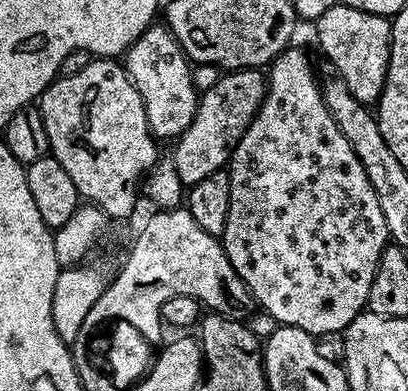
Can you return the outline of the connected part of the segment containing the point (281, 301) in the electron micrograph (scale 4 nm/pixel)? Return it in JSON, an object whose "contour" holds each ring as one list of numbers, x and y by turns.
{"contour":[[290,47,285,49,272,61,267,69,267,88,260,109,253,116,253,122,233,148,233,156,227,166,231,183,231,207,227,215,227,227,223,234,223,244,227,259,231,259,231,267,239,275,241,282,249,289,254,302,265,308,269,317,274,317,277,325,299,327,314,335,321,333,340,334,369,304,371,283,375,279,375,271,379,267,379,259,386,245,390,244,387,223,383,223,383,210,379,207,379,199,375,199,375,187,371,187,371,179,367,179,367,171,363,171,363,163,359,163,359,155,343,139,343,131,331,119,331,111,327,111,327,103,323,103,323,95,318,74,313,74,313,65,309,57,301,49]]}

